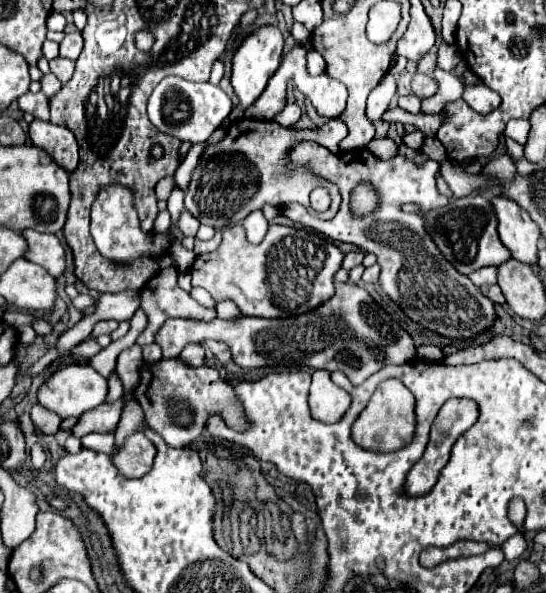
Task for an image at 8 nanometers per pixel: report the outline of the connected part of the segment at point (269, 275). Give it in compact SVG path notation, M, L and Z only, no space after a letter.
M242 225L228 227L222 231L222 243L216 251L196 257L192 265L192 285L204 287L216 301L232 299L244 315L252 317L288 317L306 313L334 295L334 275L344 261L344 253L326 239L328 237L308 227L270 225L264 241L260 245L252 245L248 243Z

